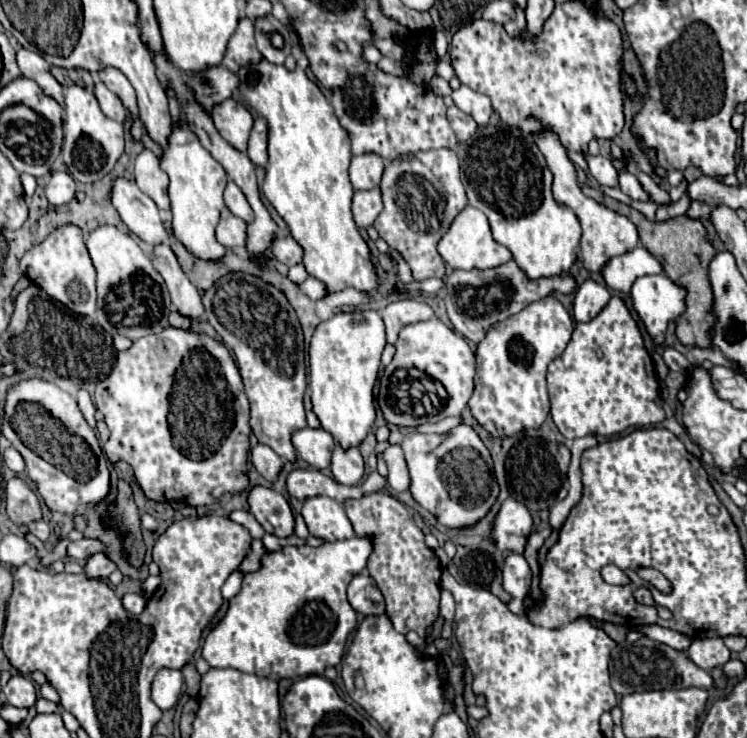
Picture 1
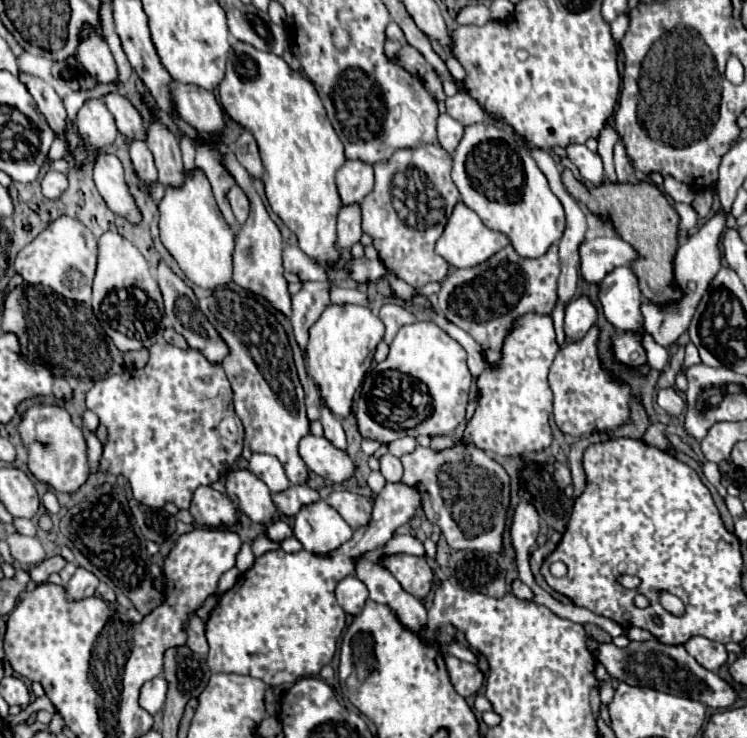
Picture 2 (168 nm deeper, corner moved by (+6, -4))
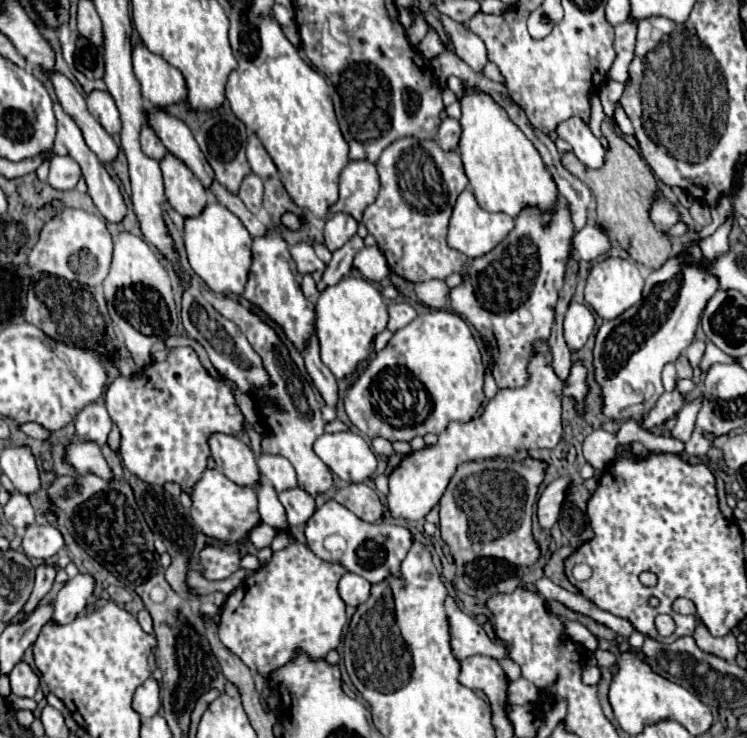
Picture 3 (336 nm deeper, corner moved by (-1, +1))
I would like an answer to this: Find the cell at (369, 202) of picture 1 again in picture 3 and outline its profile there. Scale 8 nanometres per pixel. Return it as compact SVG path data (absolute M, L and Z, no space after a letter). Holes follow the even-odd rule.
M332 214L326 220L324 226L324 246L334 252L340 246L344 246L344 242L348 242L348 238L352 238L352 234L356 234L358 222L348 216L348 214Z

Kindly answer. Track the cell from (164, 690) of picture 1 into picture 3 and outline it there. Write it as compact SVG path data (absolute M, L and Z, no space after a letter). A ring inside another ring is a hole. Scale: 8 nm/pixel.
M148 678L134 692L132 708L134 708L134 712L138 712L138 716L142 720L148 720L154 714L158 714L158 710L160 710L160 686L158 686L158 682L154 678Z

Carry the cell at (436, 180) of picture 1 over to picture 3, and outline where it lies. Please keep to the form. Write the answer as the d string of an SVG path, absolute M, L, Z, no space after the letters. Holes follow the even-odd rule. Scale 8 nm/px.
M408 136L392 142L392 146L388 146L382 152L380 160L376 162L376 168L378 168L382 188L374 204L370 204L364 210L362 224L376 238L378 248L386 256L390 270L410 282L426 282L434 278L446 280L450 274L460 272L468 258L446 244L446 228L448 228L454 202L458 194L468 186L468 178L466 178L460 154L442 150L434 140L420 140L420 138Z

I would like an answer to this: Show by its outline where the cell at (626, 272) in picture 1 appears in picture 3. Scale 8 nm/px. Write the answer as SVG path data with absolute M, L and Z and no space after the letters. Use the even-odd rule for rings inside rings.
M586 224L582 230L578 230L572 238L572 248L578 252L582 260L594 260L600 254L608 252L610 242L608 236L594 224Z

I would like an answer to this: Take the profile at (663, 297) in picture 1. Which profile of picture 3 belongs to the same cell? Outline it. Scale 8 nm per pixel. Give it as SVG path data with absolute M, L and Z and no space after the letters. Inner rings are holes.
M606 258L606 260L592 266L592 270L588 274L586 288L584 288L584 300L602 320L612 320L640 300L642 286L644 286L644 278L642 278L642 272L638 270L634 260Z

